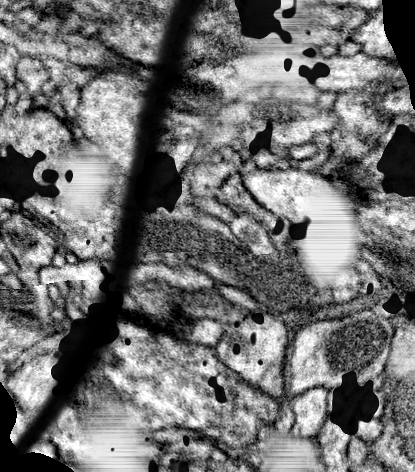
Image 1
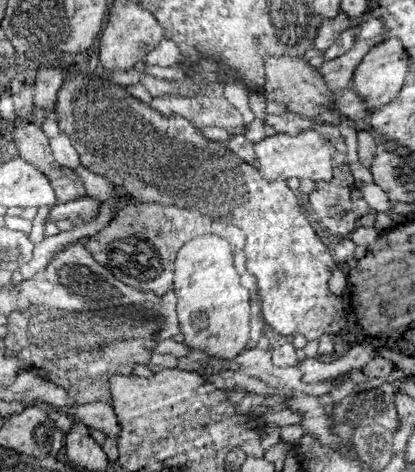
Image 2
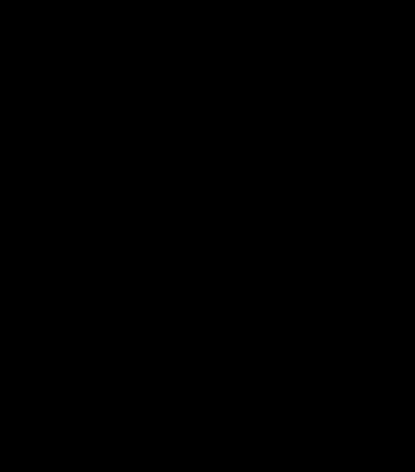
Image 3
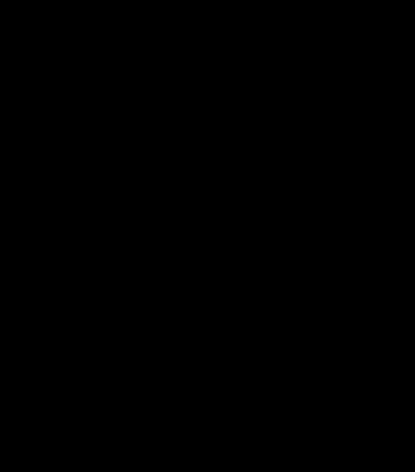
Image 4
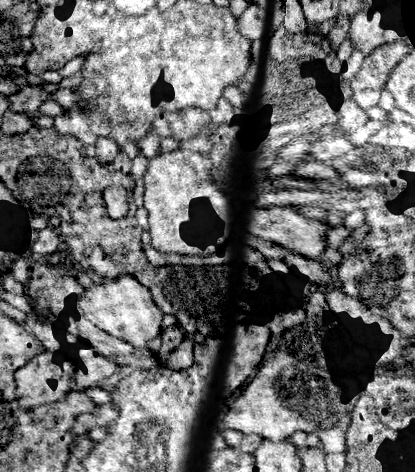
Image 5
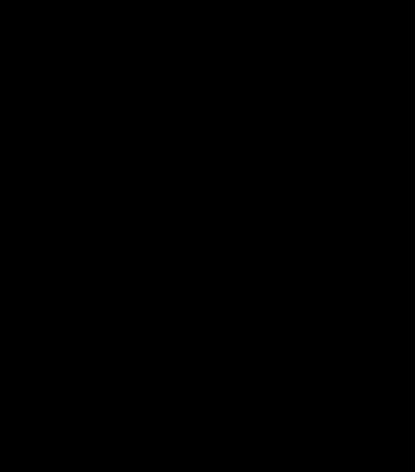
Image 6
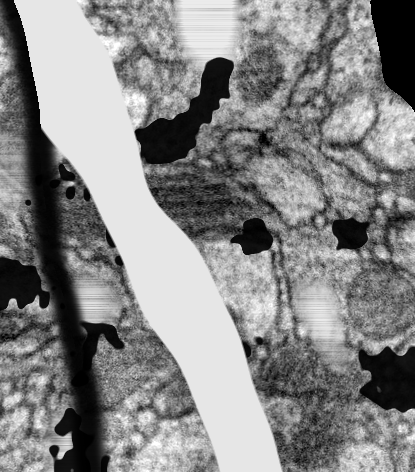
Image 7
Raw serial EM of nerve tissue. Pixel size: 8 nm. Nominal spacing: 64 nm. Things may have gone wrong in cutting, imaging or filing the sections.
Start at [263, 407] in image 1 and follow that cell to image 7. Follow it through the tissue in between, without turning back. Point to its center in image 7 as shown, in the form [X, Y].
[255, 50]

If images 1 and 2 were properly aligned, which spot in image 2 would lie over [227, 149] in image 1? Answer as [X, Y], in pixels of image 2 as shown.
[61, 226]

